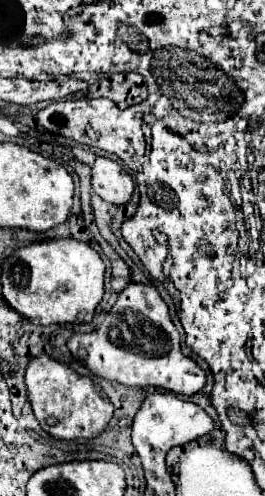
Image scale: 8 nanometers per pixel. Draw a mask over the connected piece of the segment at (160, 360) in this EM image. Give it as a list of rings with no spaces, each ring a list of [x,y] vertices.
[[[130,282],[106,316],[106,324],[90,334],[74,334],[68,340],[68,350],[98,378],[124,386],[152,386],[192,396],[206,384],[206,372],[182,354],[180,334],[172,324],[168,304],[150,284]]]

